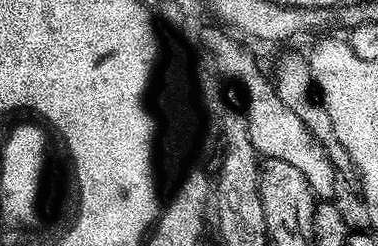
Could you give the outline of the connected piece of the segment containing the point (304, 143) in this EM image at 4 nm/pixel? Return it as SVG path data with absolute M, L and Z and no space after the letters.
M209 24L204 27L200 41L205 42L206 48L209 49L209 54L213 57L212 65L226 79L229 77L241 82L242 88L245 89L243 117L249 139L253 147L257 149L258 155L262 159L287 160L287 164L291 164L291 168L299 168L299 172L303 172L303 180L307 180L307 184L313 190L314 199L332 199L333 193L337 190L339 171L327 156L325 149L317 143L317 137L309 131L307 124L303 124L303 120L299 120L299 116L295 116L295 112L291 112L291 108L287 108L287 104L283 104L283 100L279 100L274 83L267 82L264 76L257 71L257 62L253 59L252 52L244 50L236 42L238 39L232 33L226 32L216 25L213 26Z

